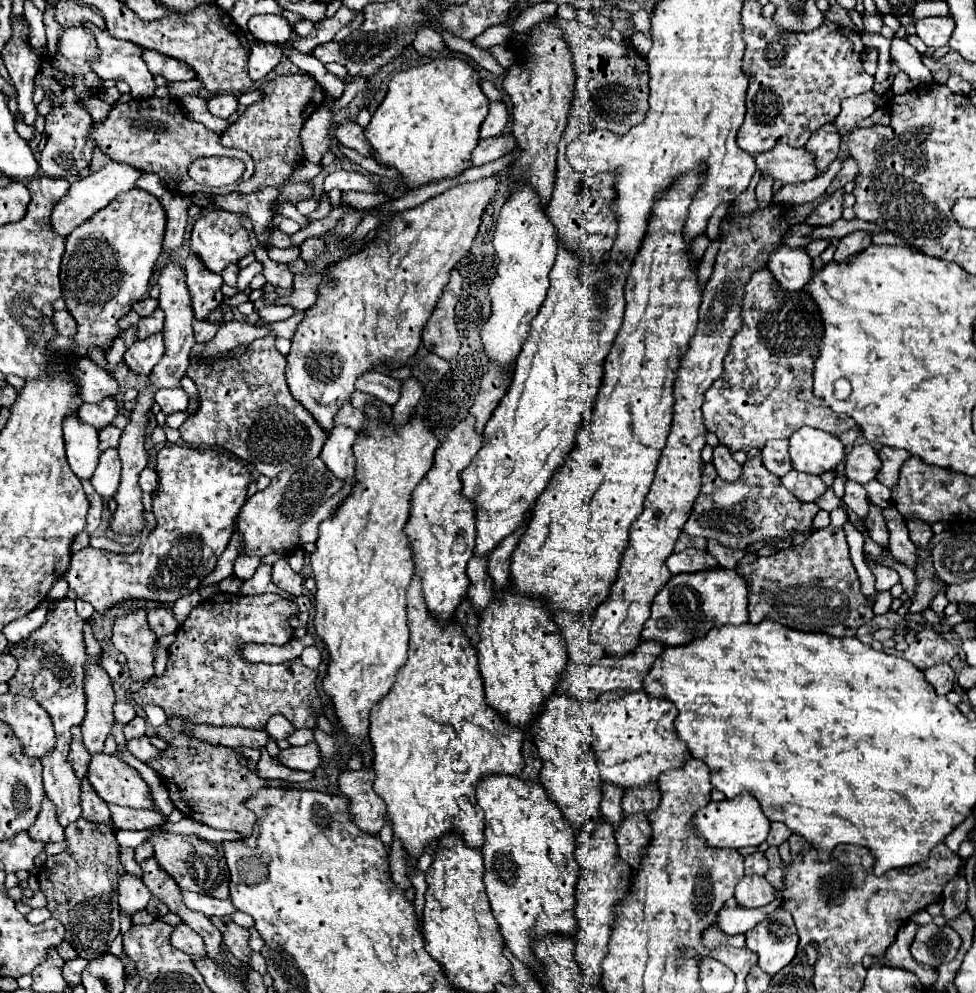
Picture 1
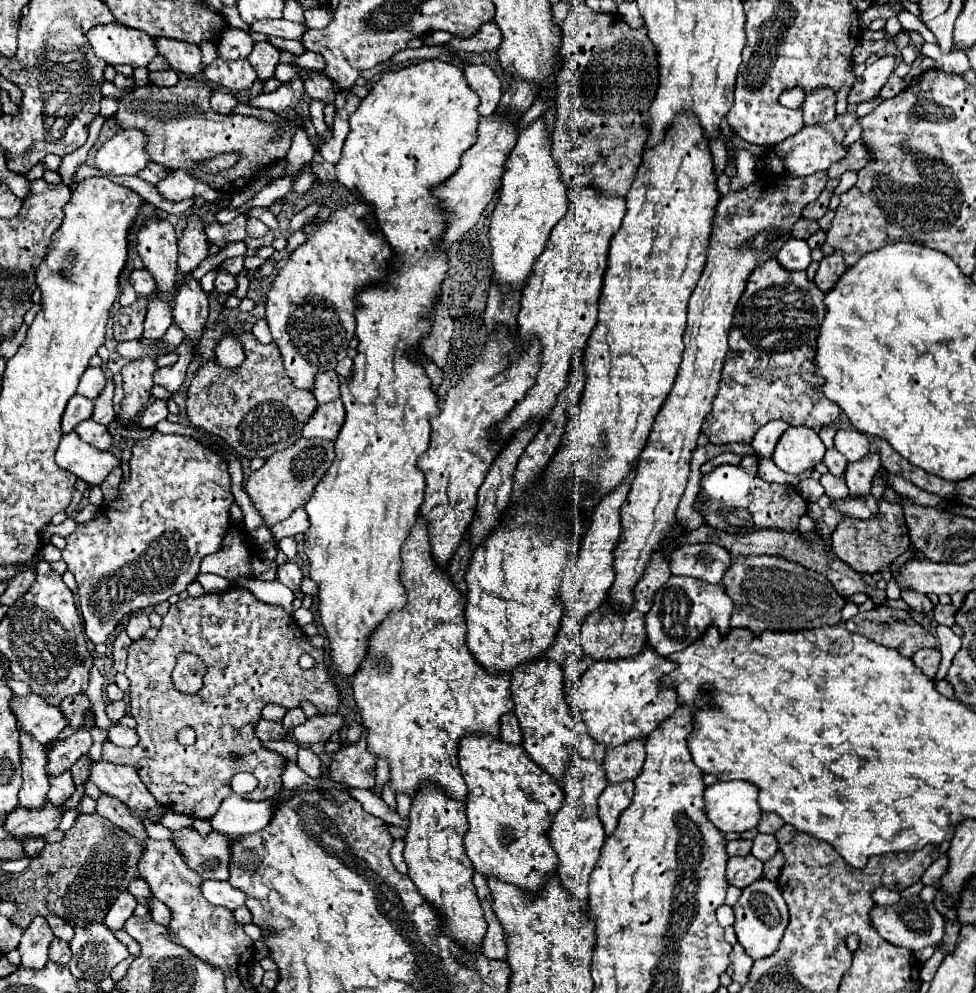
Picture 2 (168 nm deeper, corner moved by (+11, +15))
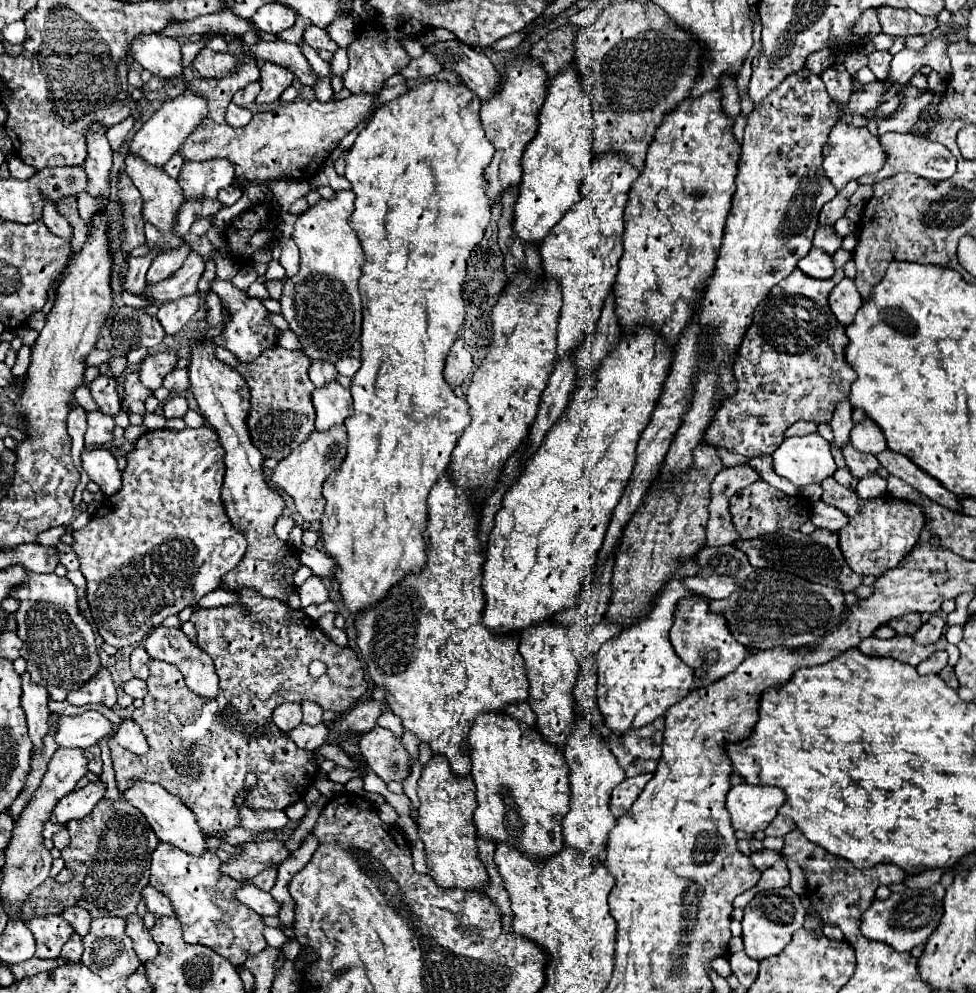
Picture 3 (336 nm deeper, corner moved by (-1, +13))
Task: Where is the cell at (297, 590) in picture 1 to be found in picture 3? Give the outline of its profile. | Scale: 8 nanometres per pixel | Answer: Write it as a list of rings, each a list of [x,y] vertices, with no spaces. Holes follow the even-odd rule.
[[[309,577],[303,585],[299,585],[299,597],[301,597],[301,607],[309,607],[309,605],[321,605],[325,601],[329,601],[329,589],[323,585],[321,579]]]

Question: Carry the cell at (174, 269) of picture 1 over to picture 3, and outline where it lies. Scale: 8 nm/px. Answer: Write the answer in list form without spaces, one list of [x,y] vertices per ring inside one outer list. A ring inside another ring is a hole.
[[[135,155],[125,157],[125,173],[131,177],[133,185],[139,189],[141,199],[143,199],[143,219],[145,219],[145,235],[147,235],[149,247],[161,245],[163,251],[169,251],[169,249],[183,245],[183,239],[173,235],[173,221],[179,211],[179,205],[183,203],[183,191],[181,191],[177,179],[169,177],[163,171],[163,167],[149,165],[147,161],[143,161],[141,157],[135,157]]]

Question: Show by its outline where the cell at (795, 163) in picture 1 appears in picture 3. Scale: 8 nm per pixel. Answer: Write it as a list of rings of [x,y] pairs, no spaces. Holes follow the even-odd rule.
[[[839,121],[827,139],[827,145],[823,147],[823,169],[825,169],[825,177],[833,183],[833,187],[837,191],[841,191],[849,181],[859,179],[865,173],[877,173],[885,161],[887,161],[887,153],[883,151],[881,143],[877,137],[873,137],[867,129],[859,129],[853,127],[845,121]]]

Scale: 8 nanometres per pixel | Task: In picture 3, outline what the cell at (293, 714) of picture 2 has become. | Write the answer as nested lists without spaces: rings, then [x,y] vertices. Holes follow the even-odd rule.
[[[303,701],[301,707],[303,707],[303,723],[307,723],[307,725],[319,725],[319,723],[323,721],[323,719],[321,719],[323,709],[321,709],[317,703],[313,703],[313,701]]]

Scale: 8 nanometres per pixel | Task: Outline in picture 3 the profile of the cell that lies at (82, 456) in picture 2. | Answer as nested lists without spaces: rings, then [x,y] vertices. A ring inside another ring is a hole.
[[[93,449],[81,455],[83,469],[95,481],[105,495],[115,495],[121,489],[121,471],[117,469],[115,457],[107,449]]]

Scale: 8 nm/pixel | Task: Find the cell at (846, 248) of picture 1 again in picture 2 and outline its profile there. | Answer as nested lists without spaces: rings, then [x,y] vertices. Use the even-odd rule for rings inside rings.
[[[833,251],[831,255],[825,255],[821,259],[819,271],[813,281],[819,285],[819,289],[823,293],[827,293],[827,289],[831,289],[831,285],[835,285],[835,281],[841,277],[843,269],[847,269],[847,265],[843,261],[843,251]]]

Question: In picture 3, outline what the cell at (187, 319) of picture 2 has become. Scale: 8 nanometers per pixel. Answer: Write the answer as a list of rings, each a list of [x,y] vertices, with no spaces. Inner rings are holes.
[[[195,341],[191,347],[193,347],[193,355],[189,363],[191,391],[197,399],[201,415],[217,431],[219,443],[225,449],[227,473],[225,473],[225,483],[221,489],[221,499],[223,499],[225,511],[233,527],[241,531],[249,543],[249,549],[245,557],[239,561],[239,565],[227,575],[223,575],[223,583],[233,591],[251,587],[259,591],[261,595],[287,601],[289,593],[297,591],[293,583],[293,575],[301,567],[301,561],[299,561],[299,555],[293,553],[293,547],[281,541],[273,531],[279,515],[285,509],[285,499],[273,487],[267,485],[265,473],[263,473],[265,457],[251,443],[251,435],[247,429],[247,415],[251,409],[249,387],[235,369],[231,369],[229,365],[221,363],[215,357],[215,345],[211,343],[199,345]]]

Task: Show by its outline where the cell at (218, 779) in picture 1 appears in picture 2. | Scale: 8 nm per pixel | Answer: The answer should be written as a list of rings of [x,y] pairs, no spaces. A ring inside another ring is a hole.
[[[229,587],[229,591],[205,593],[201,597],[187,597],[173,603],[169,613],[163,617],[159,635],[151,641],[151,645],[137,645],[137,641],[133,641],[127,661],[129,663],[125,675],[131,683],[129,713],[137,721],[139,743],[135,747],[122,749],[106,740],[102,746],[102,758],[115,765],[133,765],[141,781],[163,807],[199,819],[209,819],[217,813],[221,801],[231,795],[231,777],[241,771],[255,775],[255,779],[259,781],[259,785],[251,793],[243,795],[245,799],[265,801],[279,793],[285,757],[281,753],[263,749],[254,733],[255,721],[261,719],[261,709],[267,703],[277,703],[285,709],[293,709],[301,707],[301,701],[309,701],[321,715],[335,713],[339,705],[339,691],[329,679],[323,649],[309,645],[307,635],[297,623],[293,623],[293,617],[283,607],[263,603],[243,587]],[[183,653],[195,653],[207,667],[203,687],[193,695],[177,691],[171,681],[171,673]],[[303,653],[309,653],[315,659],[315,665],[311,669],[299,667],[299,657]],[[183,727],[195,729],[195,745],[179,745],[175,735]]]

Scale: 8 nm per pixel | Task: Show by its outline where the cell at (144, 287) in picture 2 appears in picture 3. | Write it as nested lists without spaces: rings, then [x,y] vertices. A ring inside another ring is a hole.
[[[183,243],[179,249],[169,249],[169,251],[161,253],[159,257],[155,257],[147,271],[147,281],[159,283],[159,281],[167,279],[169,275],[173,275],[183,265],[183,261],[189,257],[191,251],[193,251],[193,247],[189,243]]]

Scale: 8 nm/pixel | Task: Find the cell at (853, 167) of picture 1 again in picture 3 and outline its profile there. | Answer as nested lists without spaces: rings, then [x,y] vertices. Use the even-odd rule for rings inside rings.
[[[885,133],[885,135],[881,135],[881,143],[883,143],[883,149],[887,151],[887,155],[889,155],[885,167],[875,175],[863,175],[863,179],[859,179],[857,183],[873,185],[873,183],[877,183],[885,177],[891,177],[895,173],[901,173],[901,171],[915,173],[915,175],[925,177],[925,179],[949,179],[955,173],[957,161],[951,155],[951,151],[941,143],[921,139],[921,137],[915,137],[915,135],[909,135],[909,133]]]

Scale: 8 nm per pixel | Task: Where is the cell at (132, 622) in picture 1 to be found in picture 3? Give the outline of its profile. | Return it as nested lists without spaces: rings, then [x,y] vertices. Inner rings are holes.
[[[137,647],[131,653],[131,671],[139,679],[147,679],[149,677],[149,655],[147,655],[147,651],[143,647]]]

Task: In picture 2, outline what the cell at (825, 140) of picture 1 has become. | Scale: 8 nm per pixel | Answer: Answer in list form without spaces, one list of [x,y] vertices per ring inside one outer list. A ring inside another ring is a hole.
[[[815,89],[805,97],[803,103],[803,121],[805,125],[829,123],[837,117],[835,113],[835,91],[831,89]]]

